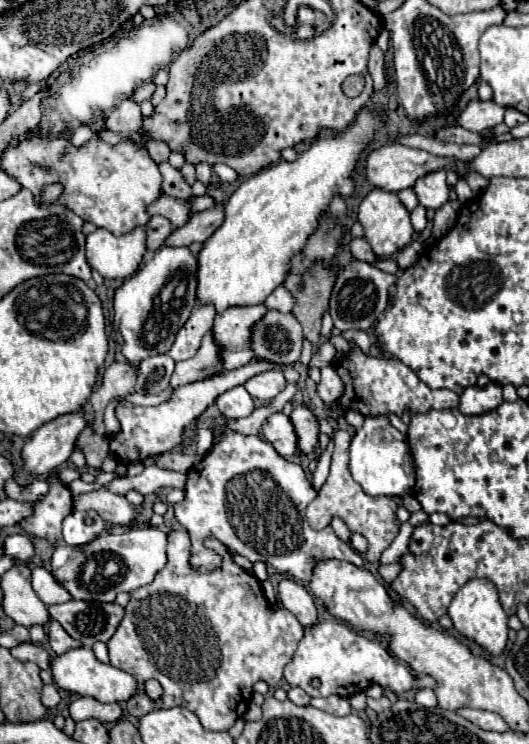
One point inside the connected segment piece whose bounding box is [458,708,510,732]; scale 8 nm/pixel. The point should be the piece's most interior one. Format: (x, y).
(486, 720)

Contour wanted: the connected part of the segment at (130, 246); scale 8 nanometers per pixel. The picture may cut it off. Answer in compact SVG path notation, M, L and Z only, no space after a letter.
M98 228L86 236L86 262L104 278L130 278L146 254L144 228L136 228L128 236L114 236Z

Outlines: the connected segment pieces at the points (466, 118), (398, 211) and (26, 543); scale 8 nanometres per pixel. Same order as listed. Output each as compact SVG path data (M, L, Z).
M482 100L470 102L466 110L458 116L458 124L472 132L482 132L502 122L504 122L504 106L496 102L482 102Z
M374 188L358 208L358 222L364 228L364 238L372 246L372 252L378 258L392 258L396 256L404 246L412 242L414 228L410 224L410 212L400 204L398 196L394 192L386 192L380 188Z
M18 534L8 536L4 540L4 548L6 548L8 556L14 556L16 560L22 560L22 562L26 562L34 554L32 542L26 536L18 536Z

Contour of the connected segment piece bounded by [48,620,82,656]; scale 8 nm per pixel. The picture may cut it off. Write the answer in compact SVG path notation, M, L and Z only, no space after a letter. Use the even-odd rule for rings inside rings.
M56 620L50 622L48 640L50 640L52 650L54 650L58 656L64 654L64 652L68 652L68 650L74 650L74 648L80 648L80 646L82 646L78 640L74 640L72 636L68 636L68 632L66 632Z

